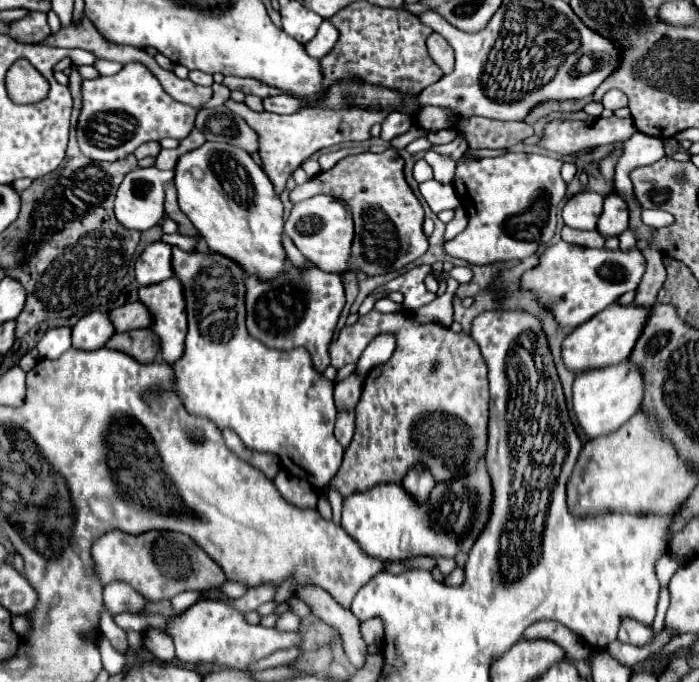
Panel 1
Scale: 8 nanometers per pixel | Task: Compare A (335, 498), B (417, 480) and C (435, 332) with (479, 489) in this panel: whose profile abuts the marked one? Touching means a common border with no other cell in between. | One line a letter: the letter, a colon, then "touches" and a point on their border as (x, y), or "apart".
A: touches (341, 511)
B: touches (413, 495)
C: touches (371, 487)

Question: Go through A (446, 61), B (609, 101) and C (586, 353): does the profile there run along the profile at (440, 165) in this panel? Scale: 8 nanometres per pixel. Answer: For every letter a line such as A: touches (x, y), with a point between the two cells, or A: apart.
A: apart
B: apart
C: apart

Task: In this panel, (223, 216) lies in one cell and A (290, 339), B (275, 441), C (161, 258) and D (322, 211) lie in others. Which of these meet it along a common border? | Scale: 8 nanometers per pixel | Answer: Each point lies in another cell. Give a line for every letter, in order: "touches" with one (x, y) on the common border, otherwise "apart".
A: touches (267, 279)
B: touches (230, 259)
C: apart
D: touches (283, 227)

